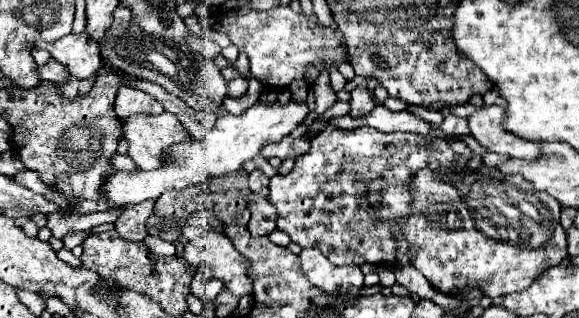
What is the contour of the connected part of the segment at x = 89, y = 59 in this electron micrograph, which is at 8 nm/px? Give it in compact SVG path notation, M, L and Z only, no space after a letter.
M84 32L62 36L53 43L42 40L34 42L34 48L47 50L54 60L70 68L76 78L90 78L100 68L100 50L96 46L96 42L88 42Z

